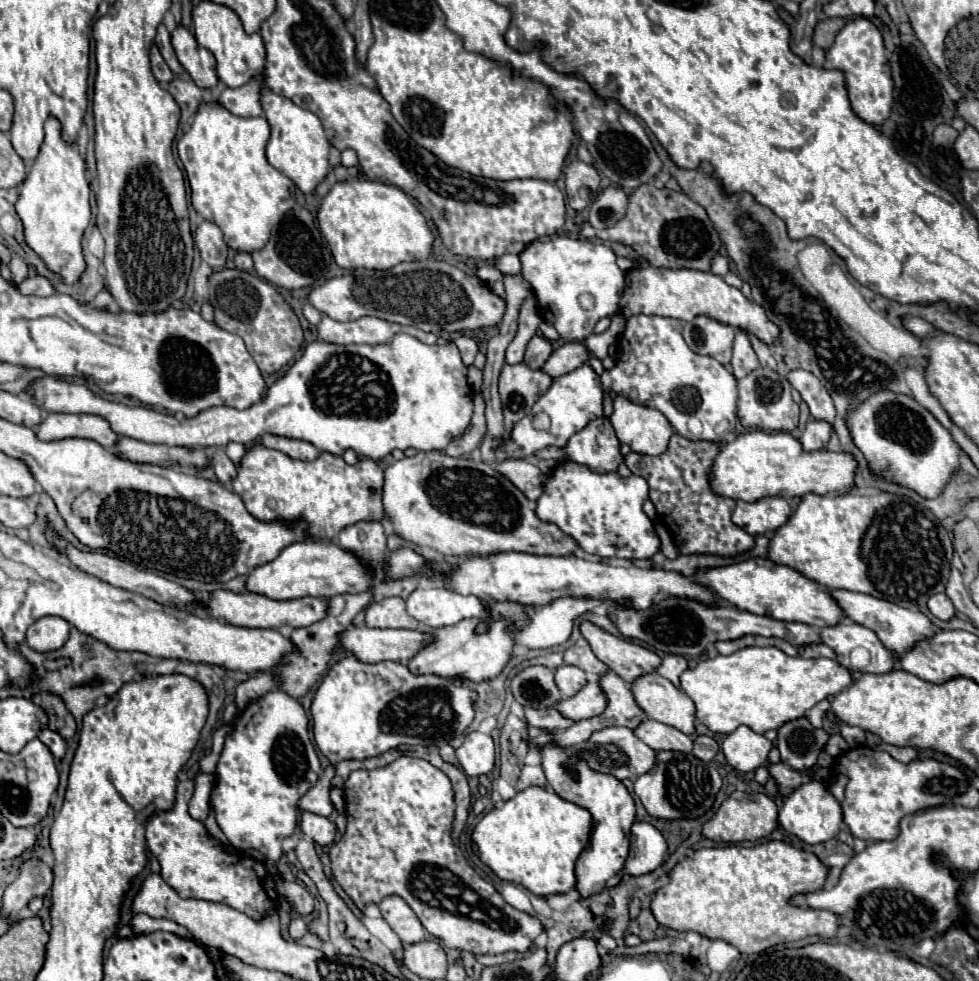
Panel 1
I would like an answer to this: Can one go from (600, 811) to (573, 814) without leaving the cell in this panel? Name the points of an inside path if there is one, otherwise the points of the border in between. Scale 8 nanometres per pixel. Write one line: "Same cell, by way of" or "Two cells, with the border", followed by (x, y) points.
Two cells, with the border (556, 793), (561, 799), (589, 810), (593, 818), (593, 830), (590, 840)

